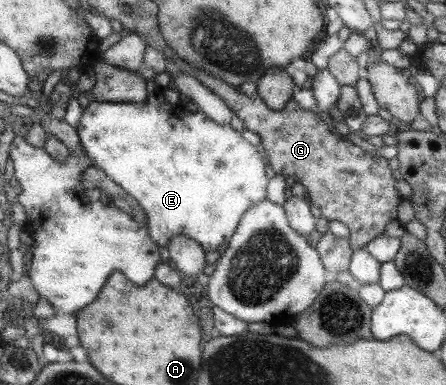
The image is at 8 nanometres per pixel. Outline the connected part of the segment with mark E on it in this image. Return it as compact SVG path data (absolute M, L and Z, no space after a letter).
M149 80L147 90L146 102L100 102L96 99L86 104L78 128L83 146L94 166L104 170L138 201L145 211L151 238L161 250L165 251L172 238L180 234L196 239L207 252L217 251L220 244L231 242L244 214L267 199L268 180L266 166L260 160L261 152L230 125L220 125L200 110L190 112L182 103L166 102L166 88L153 80Z

